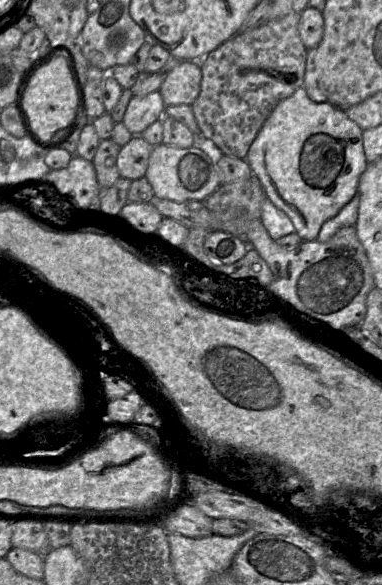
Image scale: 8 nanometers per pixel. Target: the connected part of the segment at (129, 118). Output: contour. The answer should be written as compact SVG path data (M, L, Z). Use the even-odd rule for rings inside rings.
M159 91L133 96L122 122L133 135L141 135L152 123L162 120L166 105Z

